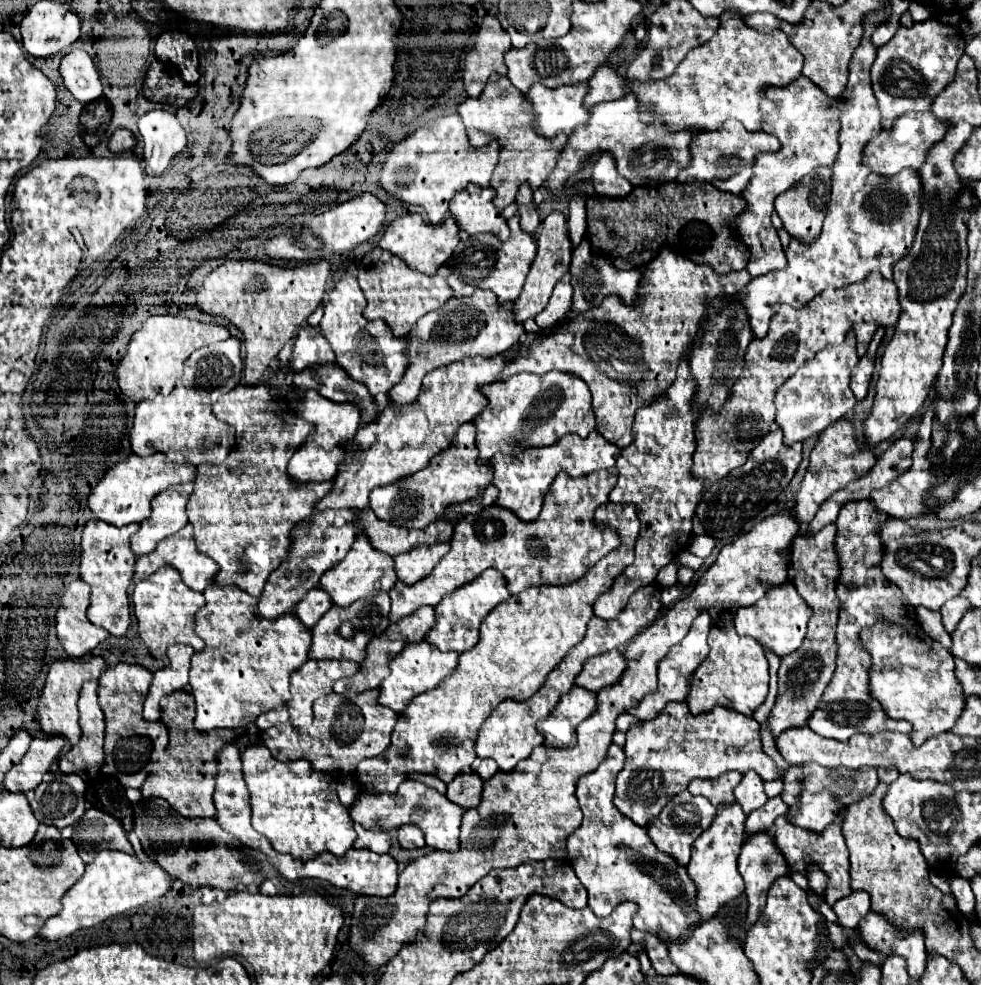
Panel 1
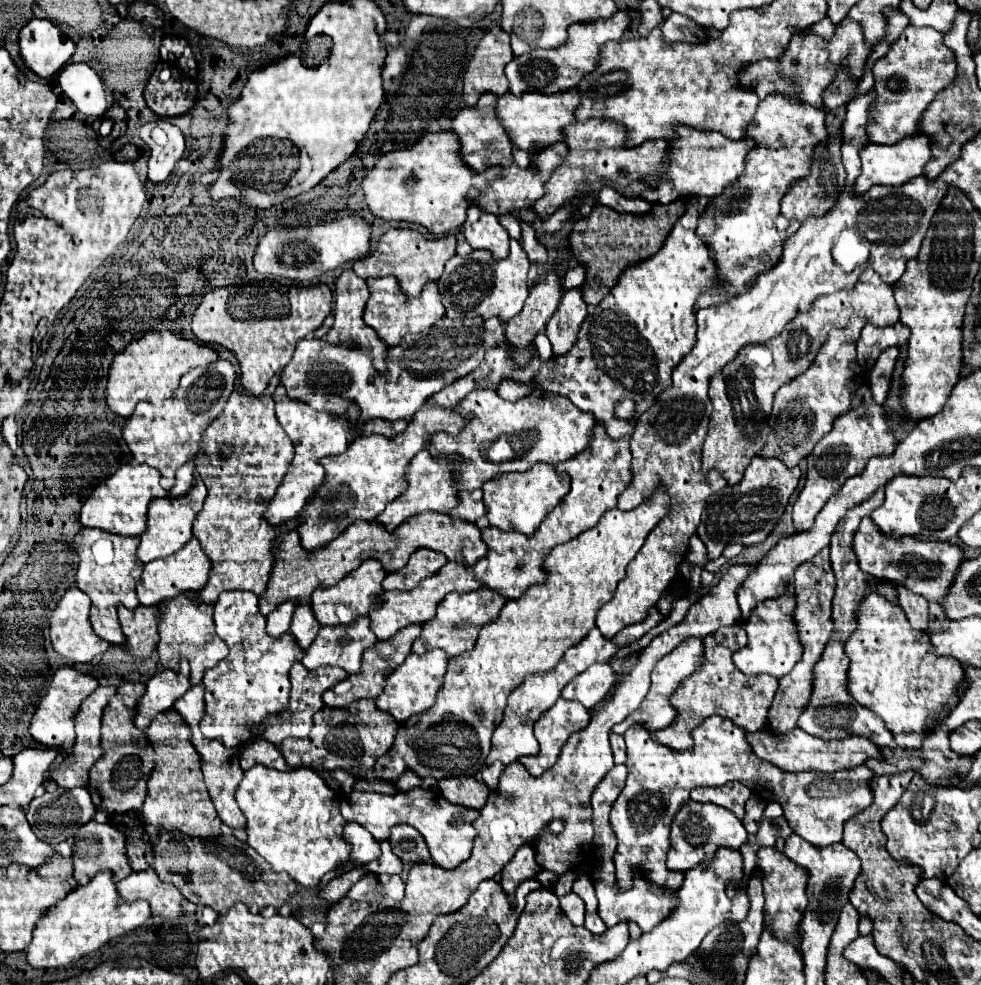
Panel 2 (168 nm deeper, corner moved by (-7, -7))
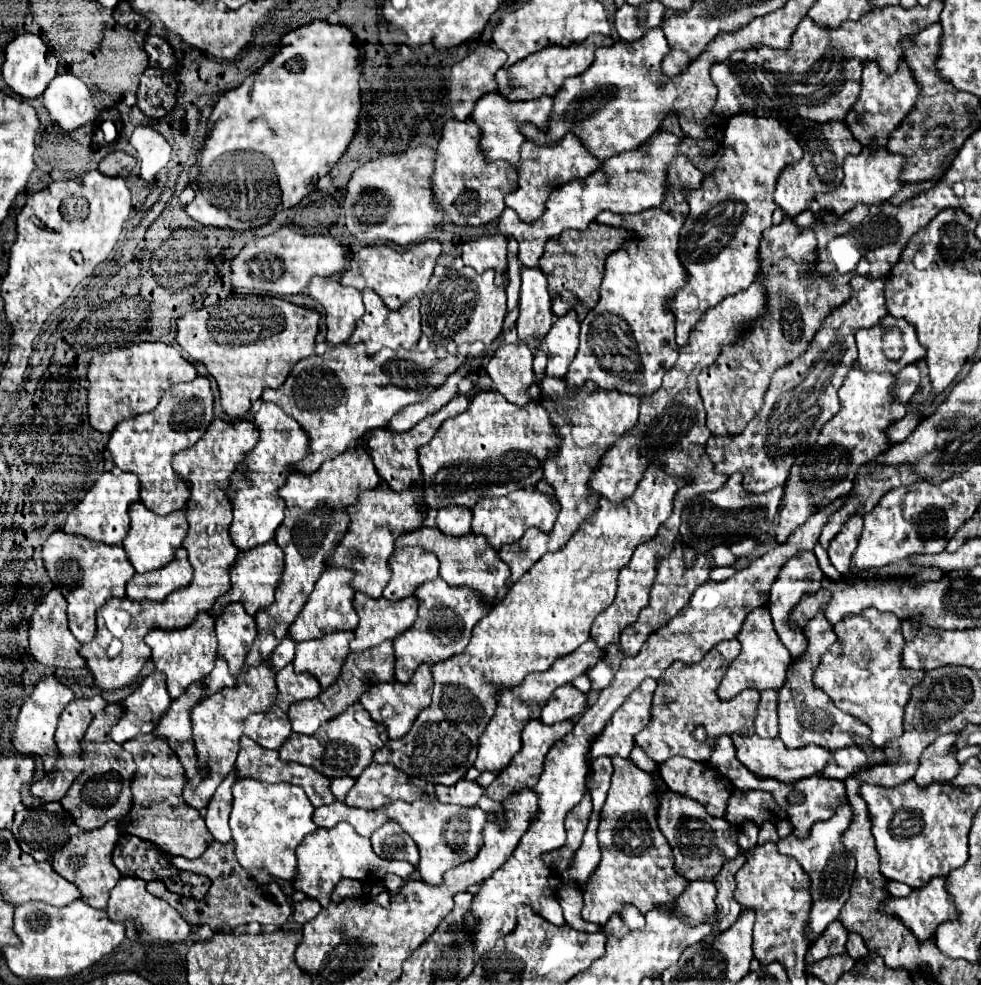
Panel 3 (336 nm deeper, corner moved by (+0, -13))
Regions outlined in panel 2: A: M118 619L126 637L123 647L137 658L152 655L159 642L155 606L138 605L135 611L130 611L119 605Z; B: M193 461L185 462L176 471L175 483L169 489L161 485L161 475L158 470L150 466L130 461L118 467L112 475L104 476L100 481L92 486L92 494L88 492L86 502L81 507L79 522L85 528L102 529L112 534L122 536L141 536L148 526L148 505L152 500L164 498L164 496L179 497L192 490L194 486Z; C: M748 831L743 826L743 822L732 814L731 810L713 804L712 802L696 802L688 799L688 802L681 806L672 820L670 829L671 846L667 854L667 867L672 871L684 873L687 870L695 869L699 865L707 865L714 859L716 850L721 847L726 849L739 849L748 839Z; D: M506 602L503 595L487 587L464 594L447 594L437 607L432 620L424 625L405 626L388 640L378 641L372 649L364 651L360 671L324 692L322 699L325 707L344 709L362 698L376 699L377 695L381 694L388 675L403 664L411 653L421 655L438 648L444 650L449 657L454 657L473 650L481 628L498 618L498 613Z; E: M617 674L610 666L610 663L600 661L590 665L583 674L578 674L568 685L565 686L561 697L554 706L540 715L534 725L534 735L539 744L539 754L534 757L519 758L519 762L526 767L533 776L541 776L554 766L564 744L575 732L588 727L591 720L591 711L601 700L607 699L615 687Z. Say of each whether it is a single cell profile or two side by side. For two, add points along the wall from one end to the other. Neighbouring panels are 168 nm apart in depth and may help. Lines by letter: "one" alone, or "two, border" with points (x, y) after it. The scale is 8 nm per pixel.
A: one
B: one
C: one
D: two, border (423, 625), (419, 635), (412, 642), (412, 652)
E: two, border (561, 697), (579, 701), (590, 711)

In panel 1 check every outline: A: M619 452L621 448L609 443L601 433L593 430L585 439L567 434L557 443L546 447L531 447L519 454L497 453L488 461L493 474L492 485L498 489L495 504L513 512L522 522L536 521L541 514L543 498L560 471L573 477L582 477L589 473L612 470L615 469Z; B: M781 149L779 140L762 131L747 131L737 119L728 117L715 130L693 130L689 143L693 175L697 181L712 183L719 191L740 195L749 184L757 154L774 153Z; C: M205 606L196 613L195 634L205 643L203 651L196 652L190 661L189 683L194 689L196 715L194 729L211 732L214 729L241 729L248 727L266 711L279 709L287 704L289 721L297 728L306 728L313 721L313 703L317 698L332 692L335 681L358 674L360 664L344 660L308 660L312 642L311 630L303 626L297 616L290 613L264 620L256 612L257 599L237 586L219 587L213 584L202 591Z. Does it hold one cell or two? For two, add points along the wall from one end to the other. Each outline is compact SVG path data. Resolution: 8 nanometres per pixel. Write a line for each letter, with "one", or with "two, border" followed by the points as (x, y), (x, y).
A: one
B: one
C: two, border (308, 660), (299, 666), (289, 677), (290, 697), (287, 703)

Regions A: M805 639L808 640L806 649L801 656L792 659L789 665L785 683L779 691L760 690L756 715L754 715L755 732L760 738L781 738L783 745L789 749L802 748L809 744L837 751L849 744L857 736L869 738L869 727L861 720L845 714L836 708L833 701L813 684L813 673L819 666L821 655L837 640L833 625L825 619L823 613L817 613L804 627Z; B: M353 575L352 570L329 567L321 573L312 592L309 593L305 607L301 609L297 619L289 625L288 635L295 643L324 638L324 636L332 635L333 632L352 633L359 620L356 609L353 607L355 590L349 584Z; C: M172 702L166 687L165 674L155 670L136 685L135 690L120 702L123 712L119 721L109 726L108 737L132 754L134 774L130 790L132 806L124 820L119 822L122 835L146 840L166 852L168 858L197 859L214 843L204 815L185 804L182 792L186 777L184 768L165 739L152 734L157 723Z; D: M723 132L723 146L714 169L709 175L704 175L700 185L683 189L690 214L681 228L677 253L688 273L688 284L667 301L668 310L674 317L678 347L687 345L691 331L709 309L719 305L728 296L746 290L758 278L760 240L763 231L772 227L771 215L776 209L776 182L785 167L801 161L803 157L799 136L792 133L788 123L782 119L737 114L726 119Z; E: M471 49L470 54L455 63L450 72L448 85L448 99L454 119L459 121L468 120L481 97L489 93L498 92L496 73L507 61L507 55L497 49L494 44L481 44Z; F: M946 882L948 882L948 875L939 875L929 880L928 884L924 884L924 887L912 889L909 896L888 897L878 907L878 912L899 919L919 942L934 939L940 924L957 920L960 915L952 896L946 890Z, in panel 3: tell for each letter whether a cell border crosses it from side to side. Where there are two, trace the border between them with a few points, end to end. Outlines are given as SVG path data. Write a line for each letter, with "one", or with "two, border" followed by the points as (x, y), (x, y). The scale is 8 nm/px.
A: two, border (777, 691), (777, 714), (778, 736)
B: one
C: two, border (151, 733), (137, 734), (121, 744)
D: one
E: one
F: one

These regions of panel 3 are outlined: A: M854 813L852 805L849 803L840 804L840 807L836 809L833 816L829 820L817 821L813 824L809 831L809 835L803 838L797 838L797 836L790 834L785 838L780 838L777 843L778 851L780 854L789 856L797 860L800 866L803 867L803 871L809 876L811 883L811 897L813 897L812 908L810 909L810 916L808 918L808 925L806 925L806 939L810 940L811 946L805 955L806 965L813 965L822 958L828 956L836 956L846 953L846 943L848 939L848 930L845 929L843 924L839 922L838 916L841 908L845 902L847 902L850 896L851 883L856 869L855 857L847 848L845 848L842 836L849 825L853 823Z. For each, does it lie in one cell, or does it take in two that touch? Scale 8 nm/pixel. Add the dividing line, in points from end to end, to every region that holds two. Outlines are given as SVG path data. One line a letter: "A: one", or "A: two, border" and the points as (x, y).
A: two, border (837, 919), (834, 919), (816, 940), (811, 943)

